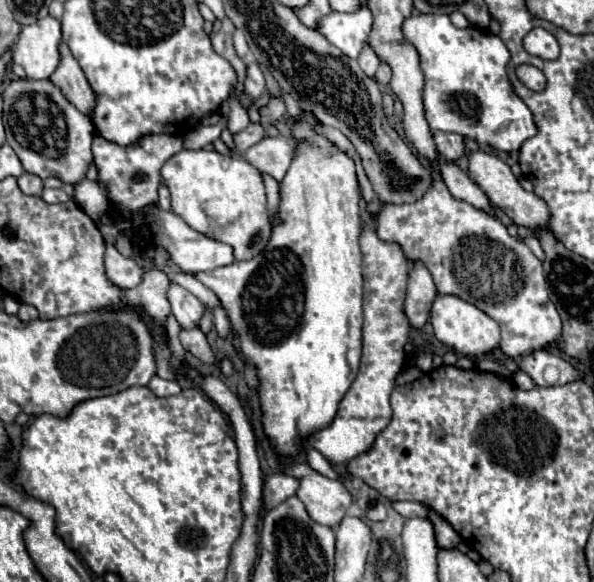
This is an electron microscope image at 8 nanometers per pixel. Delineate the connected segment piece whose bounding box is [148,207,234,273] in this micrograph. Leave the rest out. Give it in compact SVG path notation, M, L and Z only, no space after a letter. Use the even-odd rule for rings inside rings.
M152 207L148 213L148 229L156 245L164 247L170 253L170 259L184 271L184 273L200 273L200 271L214 271L218 267L234 263L234 249L222 241L210 239L194 229L190 229L174 211L162 211L160 207Z

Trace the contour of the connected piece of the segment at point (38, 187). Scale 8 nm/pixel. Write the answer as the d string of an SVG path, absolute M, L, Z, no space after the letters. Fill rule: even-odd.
M22 173L18 177L18 185L22 189L22 193L26 195L42 195L42 179L36 177L36 175L30 175L30 173Z

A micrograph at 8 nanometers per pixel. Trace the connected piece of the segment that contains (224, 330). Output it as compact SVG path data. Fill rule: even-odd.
M214 309L214 331L220 339L226 339L230 333L230 321L226 319L226 313L222 309Z

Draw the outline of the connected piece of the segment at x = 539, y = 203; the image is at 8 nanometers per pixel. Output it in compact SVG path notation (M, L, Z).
M482 149L468 153L468 173L476 181L476 185L488 195L492 205L500 207L516 225L524 225L530 231L534 227L540 227L540 225L548 227L548 219L550 219L548 205L540 197L536 197L534 193L526 193L522 189L522 185L518 183L518 179L512 175L508 163L502 161L498 155L482 151Z

